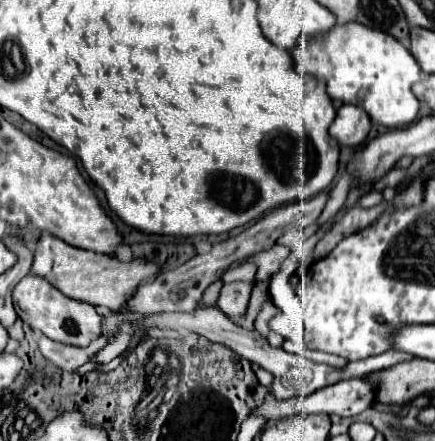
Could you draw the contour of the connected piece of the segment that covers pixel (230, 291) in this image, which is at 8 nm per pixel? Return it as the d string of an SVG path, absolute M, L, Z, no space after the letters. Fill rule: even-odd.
M233 281L223 285L221 295L217 299L217 307L233 319L239 317L247 309L251 289L253 289L253 283L245 283L245 281Z

